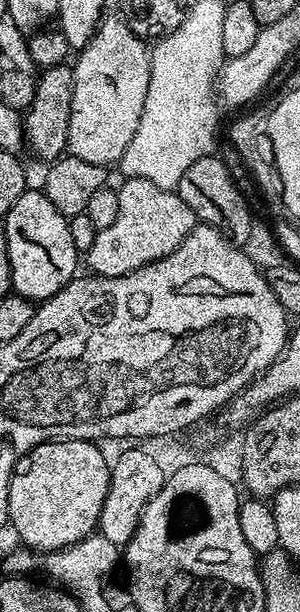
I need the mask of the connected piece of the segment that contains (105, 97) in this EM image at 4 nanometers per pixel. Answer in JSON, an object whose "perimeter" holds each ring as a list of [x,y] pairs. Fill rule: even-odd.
{"perimeter":[[[104,17],[90,44],[78,51],[79,59],[73,62],[75,87],[67,133],[70,157],[104,168],[118,163],[137,132],[151,67],[148,43],[138,38],[122,17],[114,17]]]}

